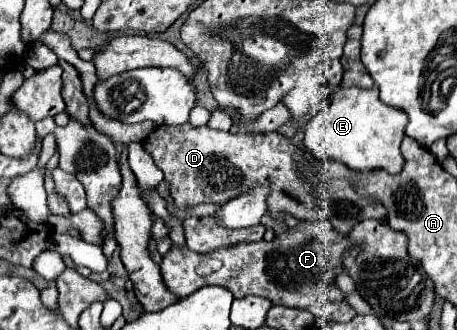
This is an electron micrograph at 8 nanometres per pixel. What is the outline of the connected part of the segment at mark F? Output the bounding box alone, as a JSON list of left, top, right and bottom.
[160,221,356,309]

